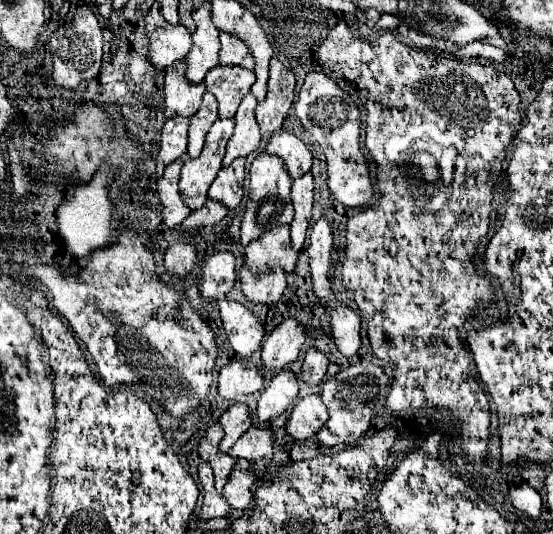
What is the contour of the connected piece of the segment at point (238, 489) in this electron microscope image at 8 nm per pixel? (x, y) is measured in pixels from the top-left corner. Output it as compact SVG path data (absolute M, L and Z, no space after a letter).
M238 460L220 494L234 510L244 510L252 500L254 484L256 476L252 472L252 464L248 464L248 460Z

